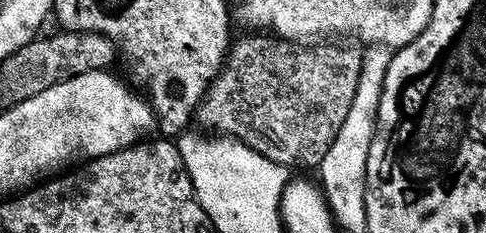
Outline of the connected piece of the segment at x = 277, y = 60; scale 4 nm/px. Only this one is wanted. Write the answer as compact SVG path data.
M271 34L247 35L251 36L232 47L222 72L203 97L197 124L249 145L288 170L318 169L341 134L345 118L356 111L364 49L351 42L296 42Z

